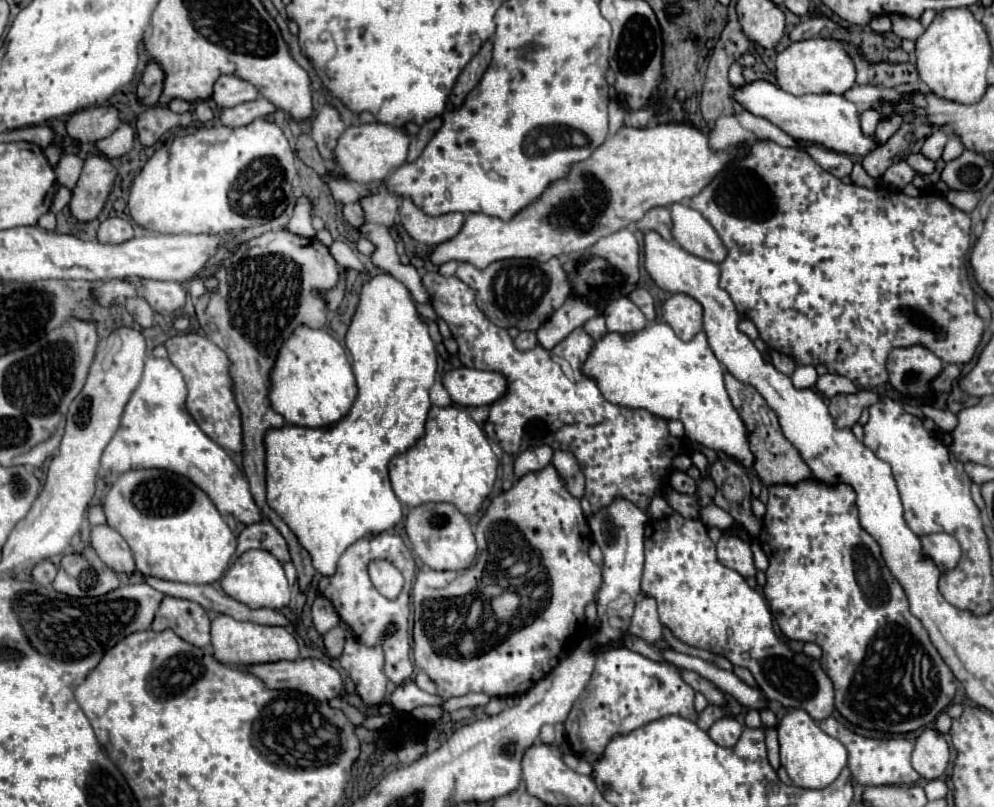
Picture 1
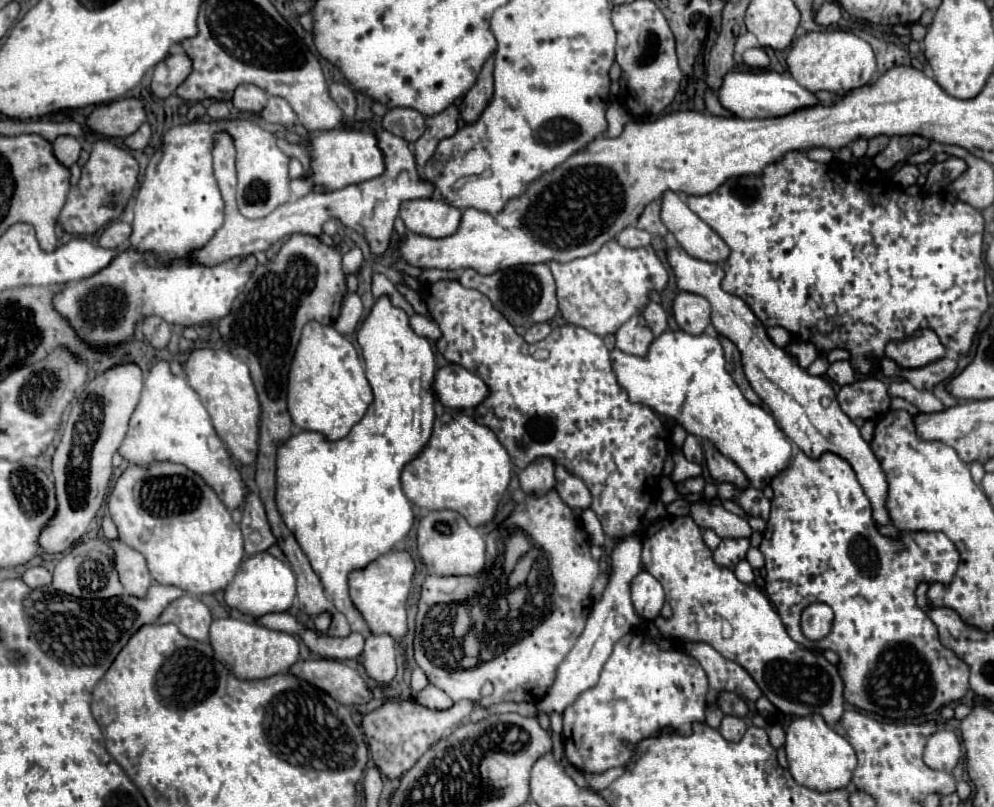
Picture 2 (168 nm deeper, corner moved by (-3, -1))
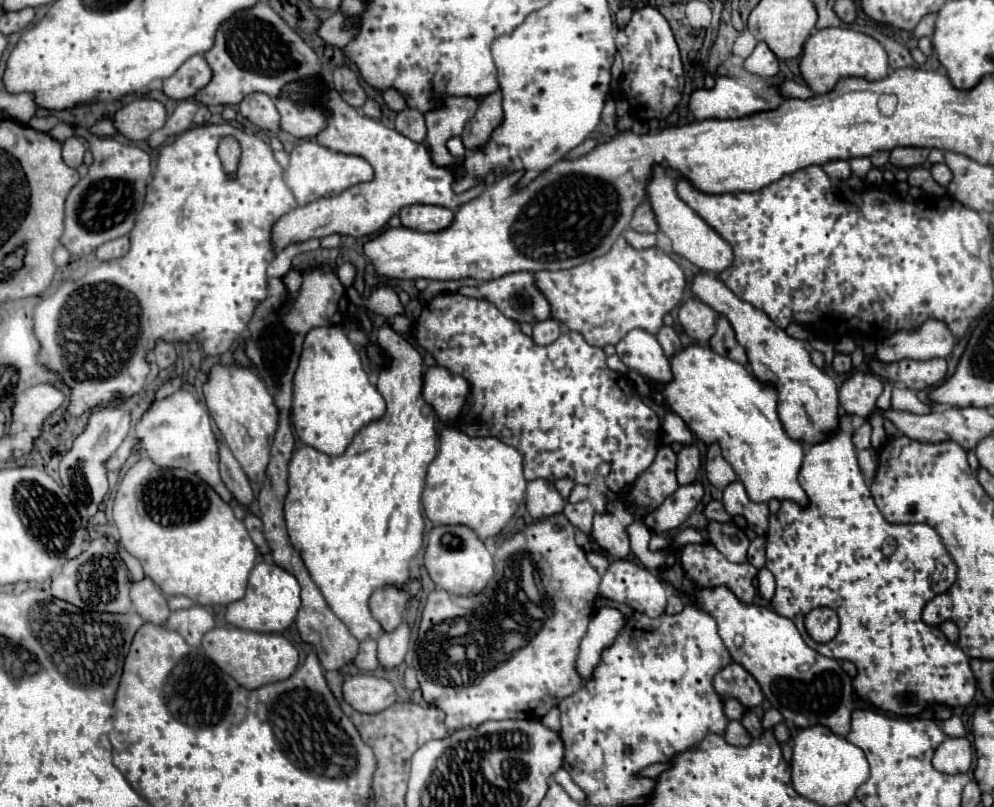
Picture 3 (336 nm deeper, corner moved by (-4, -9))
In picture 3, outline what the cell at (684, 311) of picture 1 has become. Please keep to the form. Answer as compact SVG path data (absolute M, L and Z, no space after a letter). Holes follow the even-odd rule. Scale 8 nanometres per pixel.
M691 298L679 308L679 322L685 334L699 340L701 344L707 344L709 338L715 334L715 318L715 310L699 298Z

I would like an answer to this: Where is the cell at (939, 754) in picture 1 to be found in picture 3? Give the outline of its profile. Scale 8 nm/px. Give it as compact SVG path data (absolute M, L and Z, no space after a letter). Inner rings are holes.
M945 738L933 756L933 766L945 774L969 772L971 764L973 746L967 738Z

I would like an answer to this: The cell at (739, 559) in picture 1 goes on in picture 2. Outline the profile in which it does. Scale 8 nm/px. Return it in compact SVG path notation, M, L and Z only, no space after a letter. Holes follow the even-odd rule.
M726 538L714 550L714 560L720 566L734 568L740 560L746 558L748 548L750 548L750 540L748 538Z

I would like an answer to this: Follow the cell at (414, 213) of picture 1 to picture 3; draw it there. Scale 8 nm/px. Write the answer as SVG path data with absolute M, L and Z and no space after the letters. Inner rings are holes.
M413 204L405 206L401 212L401 224L419 232L439 232L453 222L453 210L443 206L423 206Z

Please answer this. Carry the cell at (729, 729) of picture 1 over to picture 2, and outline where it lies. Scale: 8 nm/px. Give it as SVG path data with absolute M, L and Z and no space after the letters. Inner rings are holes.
M724 716L724 720L722 720L722 724L720 724L720 734L726 738L726 740L730 740L730 742L738 742L738 740L742 740L742 736L744 736L744 732L746 732L746 722L742 720L742 718L736 718L736 716Z

